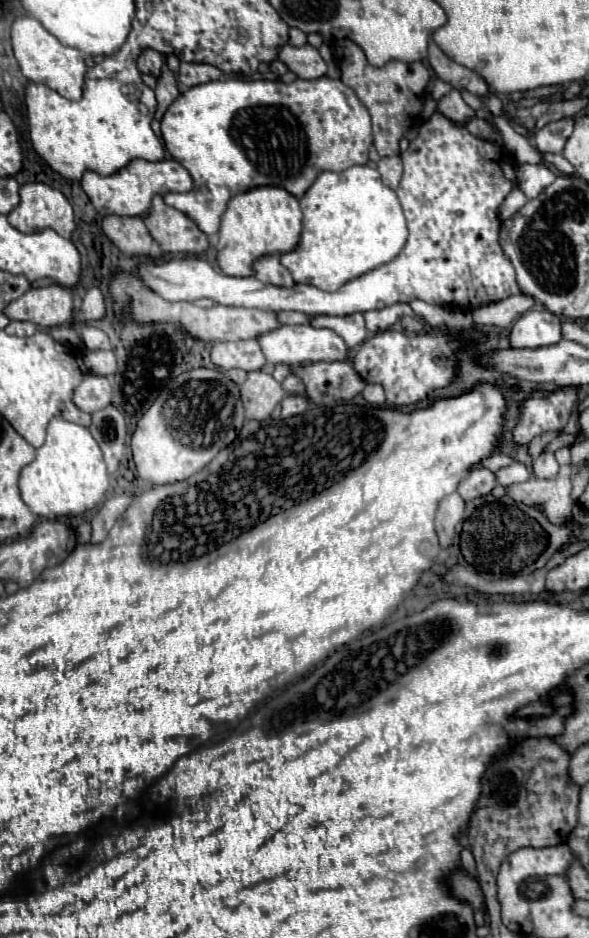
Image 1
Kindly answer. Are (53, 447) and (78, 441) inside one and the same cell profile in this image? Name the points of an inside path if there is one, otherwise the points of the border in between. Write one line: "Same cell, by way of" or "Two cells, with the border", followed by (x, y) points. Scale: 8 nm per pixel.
Same cell, by way of (76, 439)

